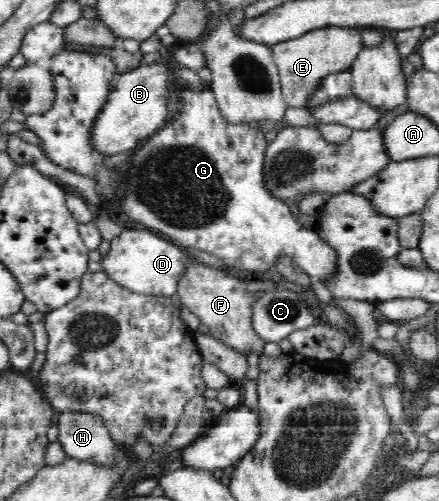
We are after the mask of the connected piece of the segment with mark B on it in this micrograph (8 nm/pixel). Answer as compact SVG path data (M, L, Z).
M172 64L138 65L130 72L118 77L116 88L108 96L106 106L100 112L96 124L92 126L92 143L102 153L116 153L136 149L142 142L138 138L148 138L163 127L168 118L166 88L174 80Z

